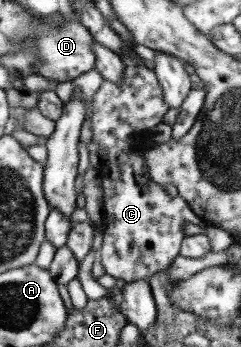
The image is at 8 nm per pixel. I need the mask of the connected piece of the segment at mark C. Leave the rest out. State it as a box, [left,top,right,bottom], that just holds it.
[90,42,207,283]

